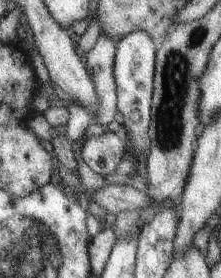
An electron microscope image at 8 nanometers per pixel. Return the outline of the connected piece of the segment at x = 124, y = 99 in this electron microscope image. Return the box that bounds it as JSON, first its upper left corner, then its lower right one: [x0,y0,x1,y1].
[114,31,157,178]

